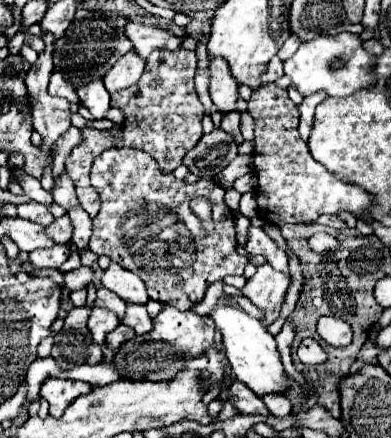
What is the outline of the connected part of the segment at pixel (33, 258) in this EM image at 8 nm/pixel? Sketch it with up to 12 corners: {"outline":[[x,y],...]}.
{"outline":[[56,243],[34,249],[30,263],[34,267],[60,265],[70,257],[70,247]]}

